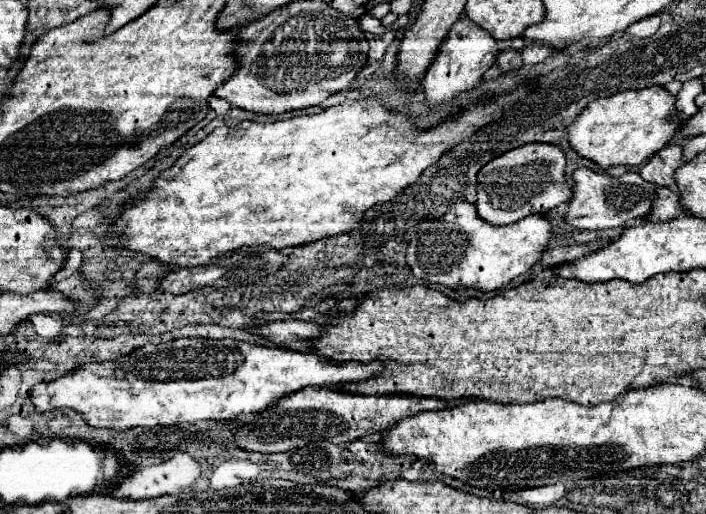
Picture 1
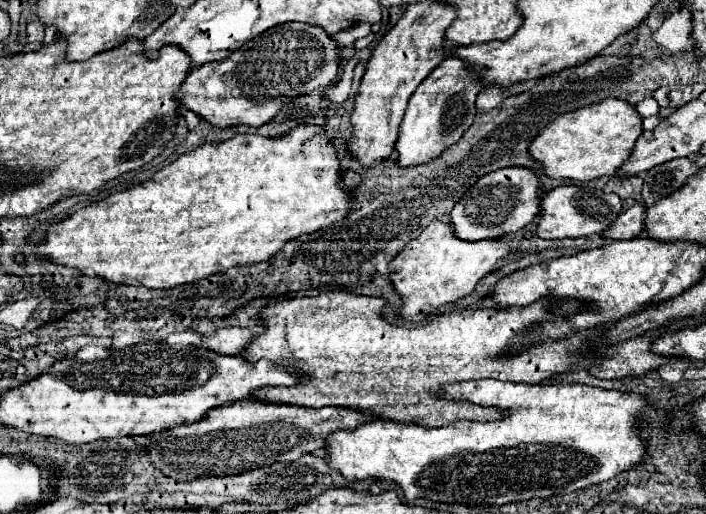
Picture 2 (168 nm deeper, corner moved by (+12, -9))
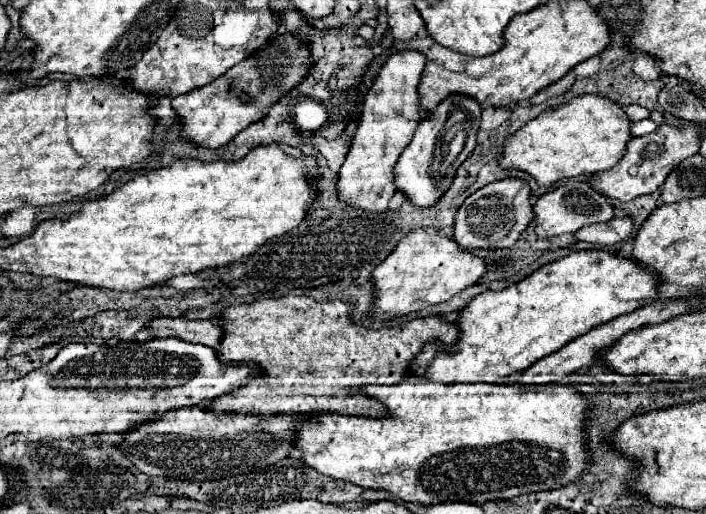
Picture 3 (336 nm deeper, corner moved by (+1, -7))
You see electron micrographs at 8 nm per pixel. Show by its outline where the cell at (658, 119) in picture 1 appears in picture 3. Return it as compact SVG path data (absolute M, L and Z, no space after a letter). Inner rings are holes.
M579 96L557 108L541 112L535 120L527 122L511 138L507 138L499 166L503 170L521 170L545 188L565 178L595 174L619 162L619 156L631 140L629 126L631 122L619 104L601 96Z

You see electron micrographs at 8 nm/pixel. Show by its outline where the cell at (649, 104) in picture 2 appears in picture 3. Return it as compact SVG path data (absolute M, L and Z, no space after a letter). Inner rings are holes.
M621 106L621 108L625 110L625 114L627 114L627 118L631 122L637 122L641 118L649 118L649 110L647 108L641 108L641 106Z

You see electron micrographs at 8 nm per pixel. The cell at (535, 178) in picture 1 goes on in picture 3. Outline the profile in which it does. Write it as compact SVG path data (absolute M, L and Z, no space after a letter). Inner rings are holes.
M507 178L495 184L483 186L471 200L465 200L455 214L455 232L453 240L461 248L511 248L521 232L531 224L531 194L529 186L523 180Z

